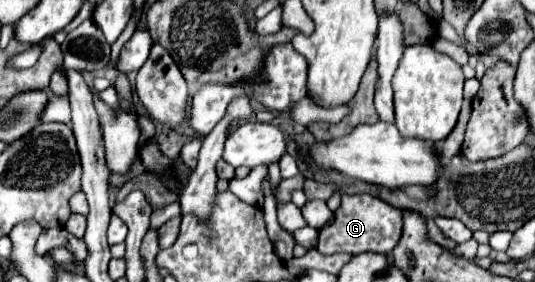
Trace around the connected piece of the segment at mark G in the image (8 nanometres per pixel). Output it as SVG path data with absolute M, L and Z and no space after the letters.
M372 194L344 196L342 206L336 210L334 222L320 230L318 252L322 252L322 254L336 254L336 252L390 254L394 250L394 246L398 244L400 234L402 234L402 210L390 206L388 202L384 202Z

